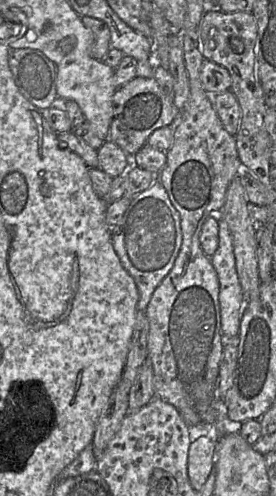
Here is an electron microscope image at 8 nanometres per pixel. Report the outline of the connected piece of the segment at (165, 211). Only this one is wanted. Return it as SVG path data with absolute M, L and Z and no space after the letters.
M157 180L148 189L135 195L120 221L110 226L110 232L113 248L123 268L136 283L139 292L137 311L145 311L154 290L173 267L182 244L180 216L163 185Z

